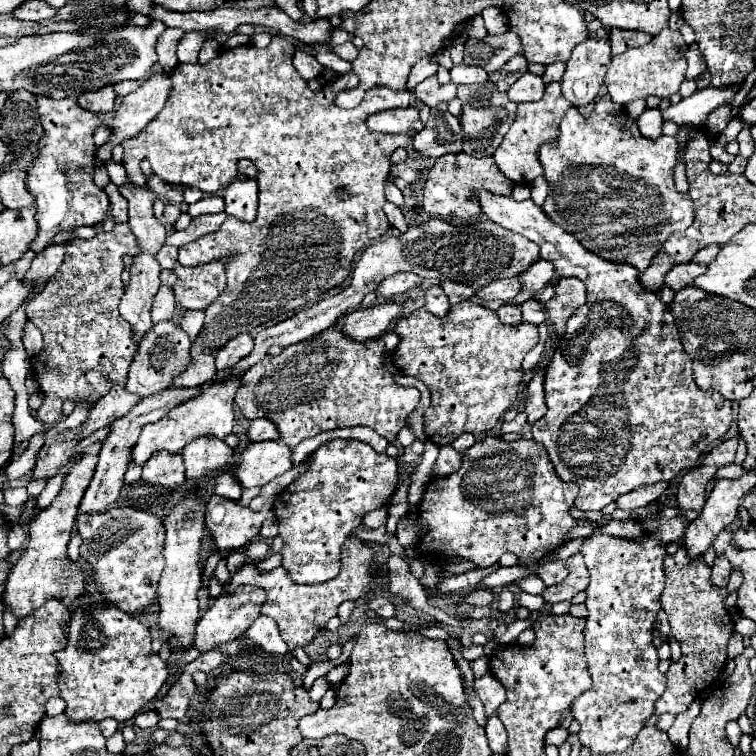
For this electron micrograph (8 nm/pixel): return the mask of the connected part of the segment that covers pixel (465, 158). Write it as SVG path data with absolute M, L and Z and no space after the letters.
M458 152L440 156L436 164L428 170L428 178L424 182L424 200L422 208L432 218L446 218L446 214L452 214L454 224L476 224L484 218L484 212L480 208L480 202L476 200L474 190L490 190L498 196L512 196L512 182L498 170L492 156L474 158L470 154Z

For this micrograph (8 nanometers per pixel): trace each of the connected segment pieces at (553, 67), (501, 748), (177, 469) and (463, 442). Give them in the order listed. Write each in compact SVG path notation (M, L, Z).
M554 62L554 64L548 64L548 66L546 66L546 70L544 70L544 74L542 74L542 80L544 80L546 84L550 84L550 82L554 82L554 80L560 80L562 74L564 74L564 64L562 64L562 62Z
M492 714L488 718L486 736L490 740L490 748L492 748L494 754L504 754L506 752L506 732L504 732L504 726L502 726L502 722L496 714Z
M156 452L156 456L152 456L148 464L144 464L142 480L152 486L162 486L168 490L178 488L186 480L182 456L180 454L168 456L166 452Z
M464 432L460 438L456 438L456 440L452 442L452 446L454 446L454 450L458 450L458 452L466 452L474 442L476 442L476 438L474 438L472 434Z

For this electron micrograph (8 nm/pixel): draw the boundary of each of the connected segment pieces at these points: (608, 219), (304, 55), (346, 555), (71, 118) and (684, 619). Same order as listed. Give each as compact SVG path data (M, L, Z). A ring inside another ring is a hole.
M608 94L596 100L596 108L588 118L582 118L576 108L570 108L560 122L560 136L554 142L542 144L538 152L544 168L542 176L548 182L544 212L596 256L610 262L632 264L642 272L672 232L684 232L692 224L692 200L688 196L678 196L674 190L672 176L676 156L676 138L660 136L660 140L652 142L640 136L636 122L628 118L624 106L612 102Z
M296 50L292 62L294 62L296 72L298 72L306 82L318 78L318 76L322 74L322 70L324 70L324 66L316 60L316 56L314 56L312 52L306 52L306 50Z
M348 536L342 546L340 574L324 584L300 586L288 578L288 574L284 572L282 566L278 566L270 572L258 572L258 570L254 570L254 562L248 562L236 574L232 574L230 582L226 584L226 592L228 594L234 592L240 584L256 584L256 586L268 590L268 600L264 604L262 614L276 620L282 640L288 644L290 650L294 650L294 648L306 646L314 638L314 634L320 632L326 626L326 622L338 614L338 606L344 600L356 600L356 598L364 596L370 588L376 588L380 584L380 580L372 576L372 568L374 568L372 550L362 540Z
M36 96L36 100L38 100L38 112L40 112L40 122L44 126L44 134L40 138L40 156L28 168L26 188L36 198L36 222L38 222L38 236L30 244L30 250L34 254L40 254L44 248L54 244L56 234L72 232L78 226L96 226L96 224L104 222L106 212L108 212L108 196L92 180L92 176L94 176L92 152L96 152L96 144L92 140L92 134L94 134L94 128L102 122L98 118L98 114L92 114L92 112L80 108L76 104L76 98L52 100L46 96Z
M684 548L676 554L664 558L666 586L660 596L662 610L668 614L672 636L682 646L682 658L676 664L670 664L666 672L668 688L656 700L654 714L660 716L664 712L680 714L688 708L692 700L698 698L702 690L706 690L714 680L720 678L726 664L726 644L734 632L734 622L728 610L724 608L726 588L716 588L710 582L710 568L704 560L688 560Z

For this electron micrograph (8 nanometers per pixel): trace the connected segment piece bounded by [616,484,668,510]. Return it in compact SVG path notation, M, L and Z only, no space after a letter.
M654 484L654 486L644 486L638 490L632 490L630 494L620 496L620 500L616 500L616 508L618 510L636 510L640 506L650 504L652 500L658 500L666 488L668 488L668 484Z

